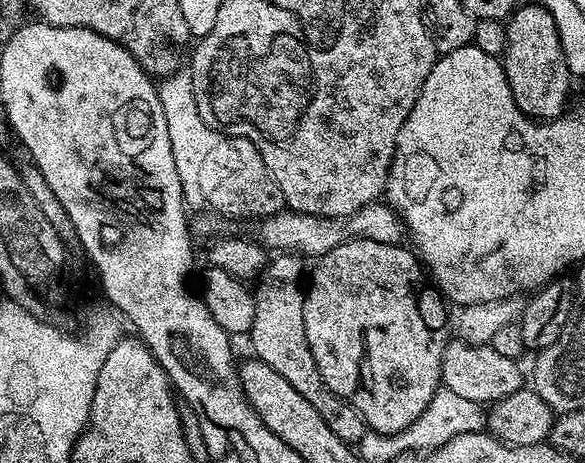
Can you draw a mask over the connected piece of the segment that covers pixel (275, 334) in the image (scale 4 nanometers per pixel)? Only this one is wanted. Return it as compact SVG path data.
M291 251L280 252L268 260L267 268L263 270L253 289L255 310L253 311L253 327L249 334L251 349L255 352L252 354L258 360L269 363L269 367L273 367L273 371L277 371L277 375L282 375L308 403L313 403L317 415L321 415L321 419L325 419L329 423L329 427L333 431L333 435L337 435L337 439L348 443L358 443L369 431L362 415L342 397L329 391L325 379L321 379L321 371L317 371L317 359L313 359L313 351L309 351L309 339L305 339L305 311L303 310L305 269L303 273L303 264L305 264L304 258Z

